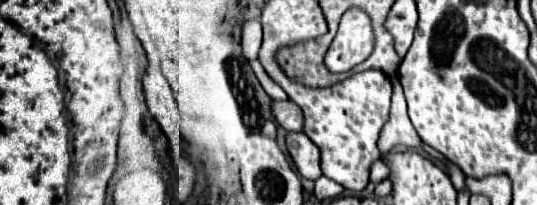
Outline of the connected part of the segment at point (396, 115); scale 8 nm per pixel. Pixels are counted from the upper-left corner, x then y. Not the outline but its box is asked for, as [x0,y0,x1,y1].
[379,104,421,154]

